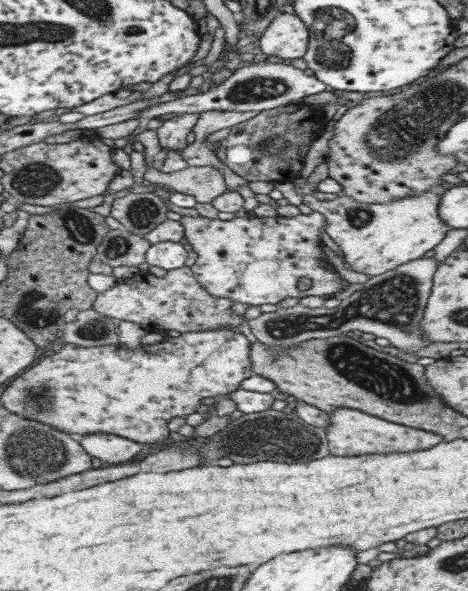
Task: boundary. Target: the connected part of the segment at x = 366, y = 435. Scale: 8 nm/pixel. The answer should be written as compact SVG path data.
M336 409L329 415L330 424L324 431L328 436L330 454L335 456L357 456L368 454L391 454L425 450L443 441L442 436L423 431L419 428L406 427L403 424L391 423L366 413L347 409Z

